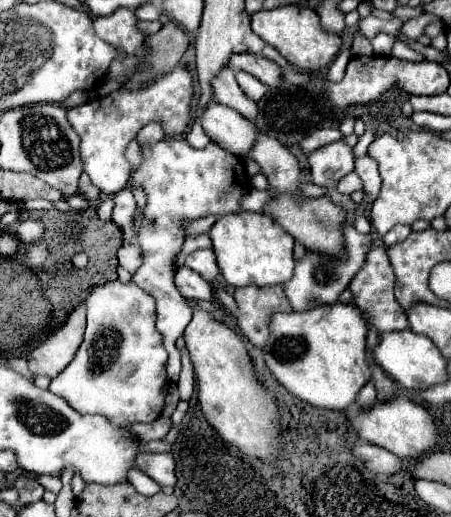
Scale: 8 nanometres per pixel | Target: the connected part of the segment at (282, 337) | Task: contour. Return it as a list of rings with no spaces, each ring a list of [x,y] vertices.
[[[333,303],[303,313],[275,313],[273,315],[273,337],[265,347],[265,361],[277,381],[301,401],[307,401],[319,409],[347,411],[359,393],[359,389],[371,379],[371,369],[365,357],[367,327],[361,309],[355,303]]]

